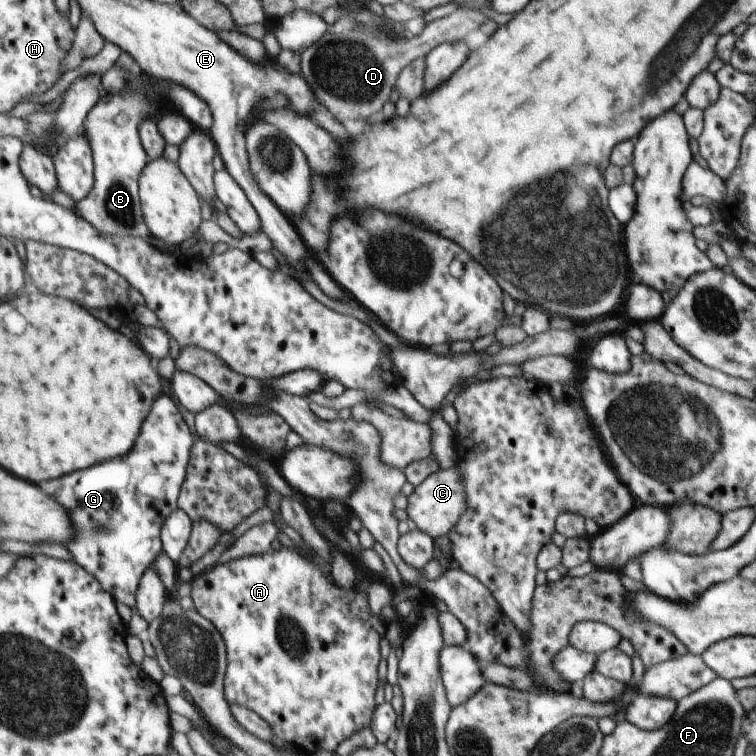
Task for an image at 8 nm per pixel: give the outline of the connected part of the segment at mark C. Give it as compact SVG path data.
M458 467L442 470L429 475L421 485L415 486L414 492L408 497L406 512L413 528L431 535L434 539L448 535L457 526L461 516L469 508L466 502L464 476Z

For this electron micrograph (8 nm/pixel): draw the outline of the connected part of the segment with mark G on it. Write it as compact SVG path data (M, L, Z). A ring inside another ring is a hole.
M164 395L158 398L154 404L154 412L146 420L145 429L134 450L126 454L126 458L114 458L110 462L98 464L90 470L80 470L78 474L70 474L66 478L42 482L44 490L58 499L70 510L74 524L76 524L76 538L68 542L74 560L81 563L102 582L106 590L114 595L119 602L129 604L134 608L134 616L130 623L129 632L142 640L151 638L149 630L152 624L142 616L138 610L138 591L141 582L150 566L153 566L157 558L165 552L165 542L162 538L162 530L166 522L180 510L180 497L186 479L189 477L191 464L193 462L195 441L192 430L182 416L178 404L172 400L172 396Z

